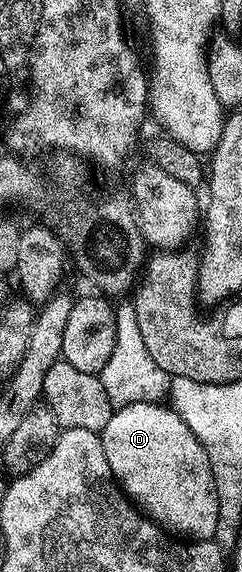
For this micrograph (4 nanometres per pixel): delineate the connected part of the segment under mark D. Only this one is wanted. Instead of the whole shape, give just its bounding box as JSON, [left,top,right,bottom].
[99,402,219,542]

